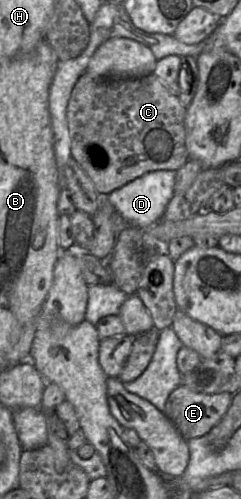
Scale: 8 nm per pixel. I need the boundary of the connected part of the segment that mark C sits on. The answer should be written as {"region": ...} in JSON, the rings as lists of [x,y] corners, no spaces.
{"region":[[[85,72],[73,88],[66,116],[71,156],[92,180],[101,196],[108,195],[148,172],[177,171],[189,160],[185,143],[186,107],[154,74],[140,78],[106,79]]]}

